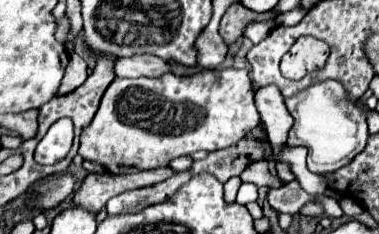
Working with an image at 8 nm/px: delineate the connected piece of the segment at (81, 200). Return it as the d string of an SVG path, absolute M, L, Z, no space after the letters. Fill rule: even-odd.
M160 167L152 171L142 171L142 173L132 173L132 175L116 175L110 177L110 173L88 173L84 181L80 183L78 191L74 193L74 203L90 209L92 213L98 213L106 201L118 193L130 191L130 189L140 189L146 185L156 185L158 181L166 181L170 173L176 173L172 167Z

